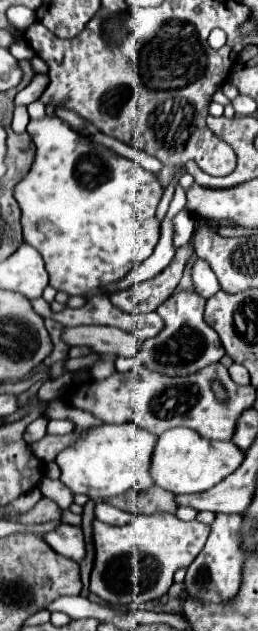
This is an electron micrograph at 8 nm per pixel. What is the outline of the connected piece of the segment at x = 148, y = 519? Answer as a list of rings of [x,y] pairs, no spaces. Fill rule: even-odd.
[[[171,513],[135,515],[129,525],[107,525],[93,521],[95,563],[91,571],[91,593],[111,605],[133,605],[159,599],[173,583],[179,567],[187,567],[201,553],[209,535],[209,525],[199,521],[179,521]]]

